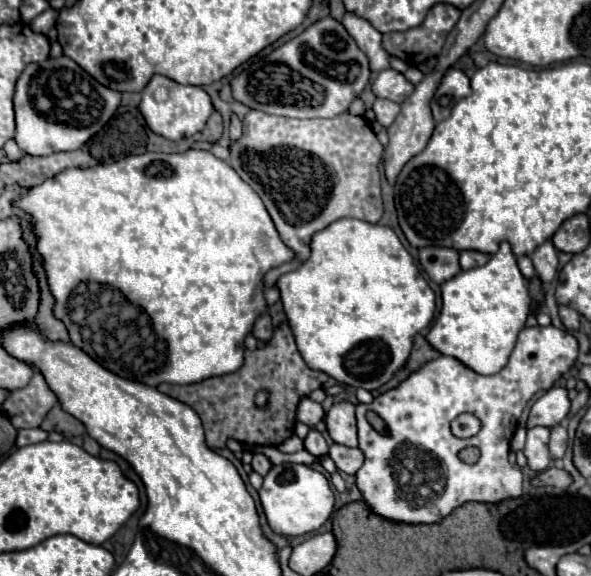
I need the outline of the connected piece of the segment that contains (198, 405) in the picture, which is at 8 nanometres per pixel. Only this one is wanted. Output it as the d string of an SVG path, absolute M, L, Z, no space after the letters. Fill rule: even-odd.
M287 322L279 324L273 338L259 346L253 352L245 352L245 364L235 374L215 376L207 378L197 384L189 386L175 386L175 384L161 384L157 386L159 392L189 404L199 418L203 420L205 428L205 440L207 446L217 450L225 446L227 438L235 438L239 442L251 444L251 446L279 446L289 436L293 436L295 428L295 410L301 398L309 396L313 390L319 390L327 384L329 376L323 372L311 370L293 340L291 328ZM259 390L269 390L271 400L265 410L259 410L253 402L255 394Z

